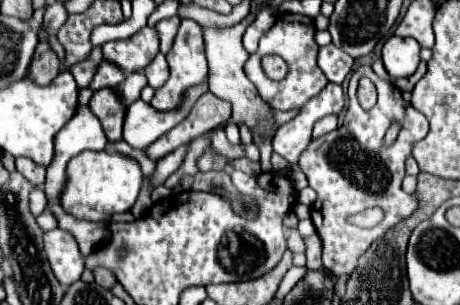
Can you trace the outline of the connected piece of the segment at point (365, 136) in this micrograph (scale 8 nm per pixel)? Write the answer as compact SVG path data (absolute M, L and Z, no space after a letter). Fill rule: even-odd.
M358 67L348 85L348 111L342 127L336 129L334 135L324 135L320 139L312 139L310 147L302 151L302 159L298 161L302 173L308 177L310 187L318 193L314 201L312 221L316 225L318 235L324 241L324 267L336 275L350 275L356 269L358 257L370 247L374 239L384 237L388 229L392 229L398 221L412 215L418 207L414 195L406 195L402 191L404 179L404 163L406 157L412 155L412 143L420 141L428 133L428 121L422 113L418 113L410 103L402 101L400 91L376 77L370 67ZM360 77L372 79L378 89L378 101L370 111L364 111L356 99L356 87ZM390 121L400 123L400 133L396 143L390 149L380 149L384 133L390 127ZM368 207L380 207L384 211L384 219L380 225L364 229L350 223L350 217L362 213Z

